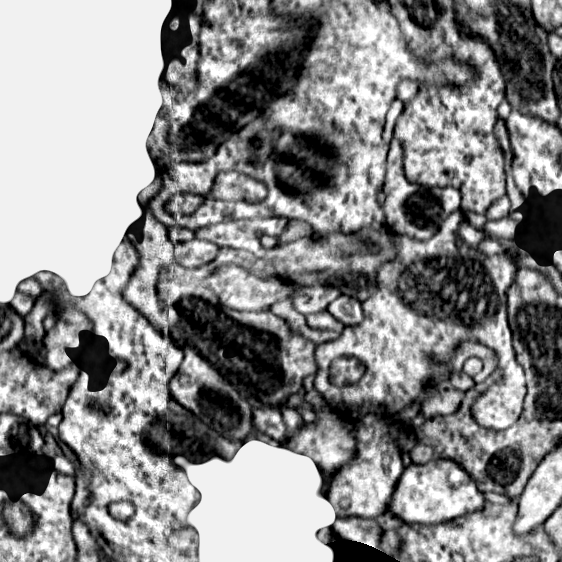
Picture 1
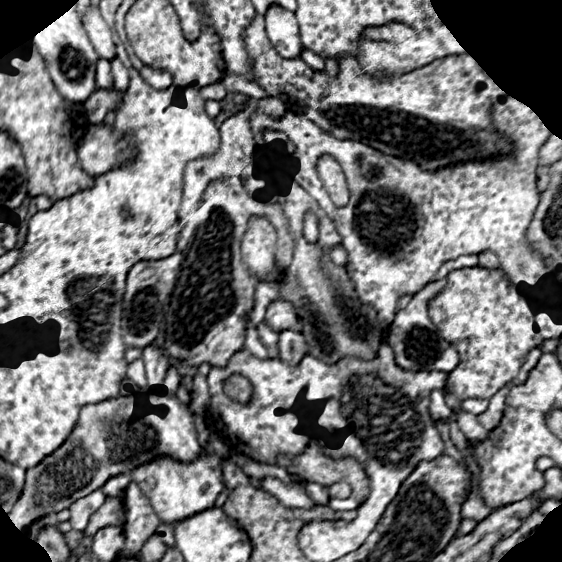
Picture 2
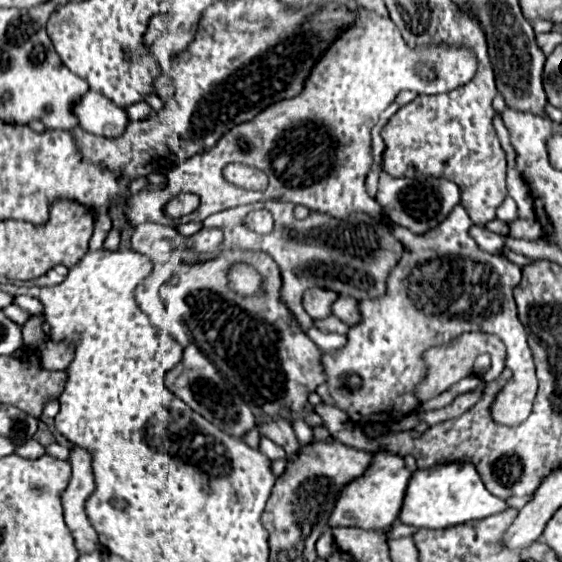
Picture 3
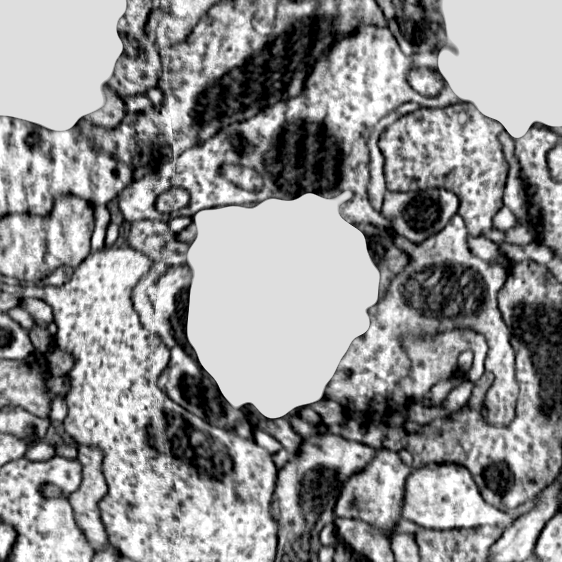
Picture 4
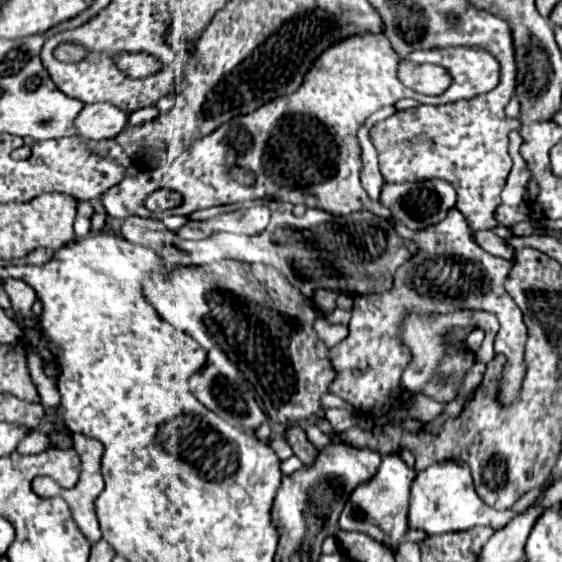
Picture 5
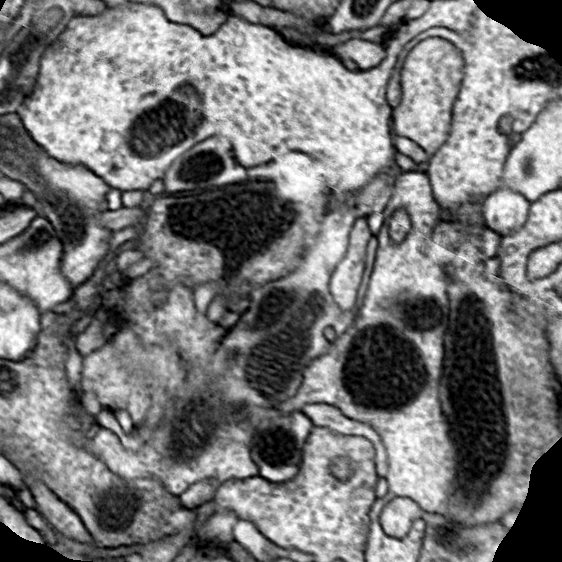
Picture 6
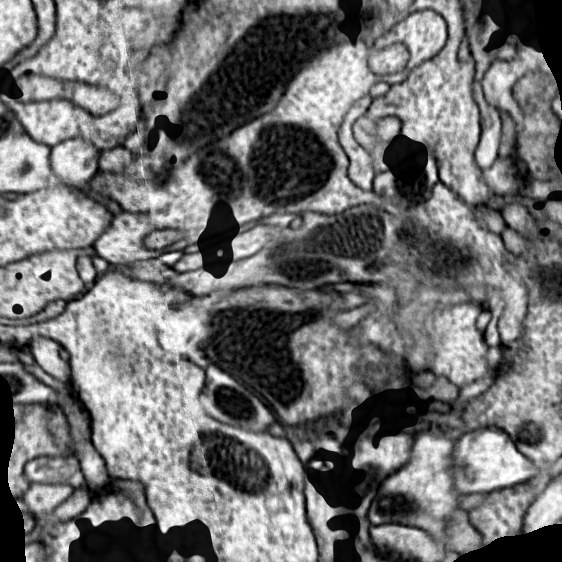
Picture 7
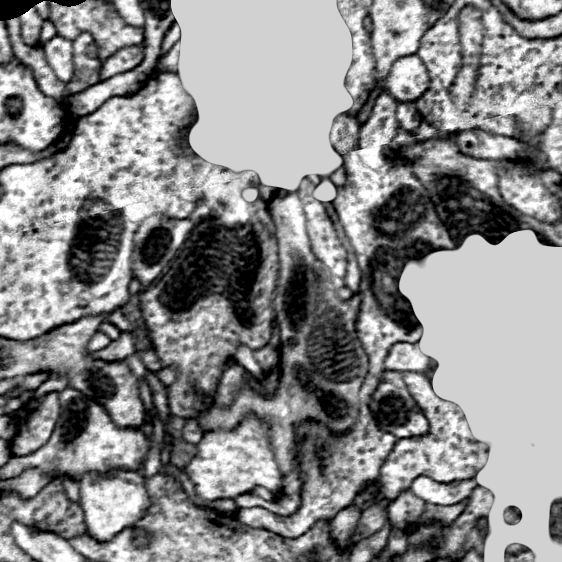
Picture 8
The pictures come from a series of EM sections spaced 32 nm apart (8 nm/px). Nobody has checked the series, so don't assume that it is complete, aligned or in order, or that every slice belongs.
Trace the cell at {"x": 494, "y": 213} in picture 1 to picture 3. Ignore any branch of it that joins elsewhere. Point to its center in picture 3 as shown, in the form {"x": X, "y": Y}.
{"x": 509, "y": 212}

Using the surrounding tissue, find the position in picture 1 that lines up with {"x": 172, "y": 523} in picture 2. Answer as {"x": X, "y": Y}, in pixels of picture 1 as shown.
{"x": 389, "y": 512}

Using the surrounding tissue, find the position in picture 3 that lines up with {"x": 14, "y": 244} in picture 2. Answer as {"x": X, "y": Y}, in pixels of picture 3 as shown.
{"x": 67, "y": 453}

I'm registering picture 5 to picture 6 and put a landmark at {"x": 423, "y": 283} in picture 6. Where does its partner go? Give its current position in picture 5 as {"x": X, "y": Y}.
{"x": 210, "y": 155}

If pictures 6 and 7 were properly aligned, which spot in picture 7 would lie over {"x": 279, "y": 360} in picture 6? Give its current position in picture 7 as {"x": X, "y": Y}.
{"x": 347, "y": 234}

